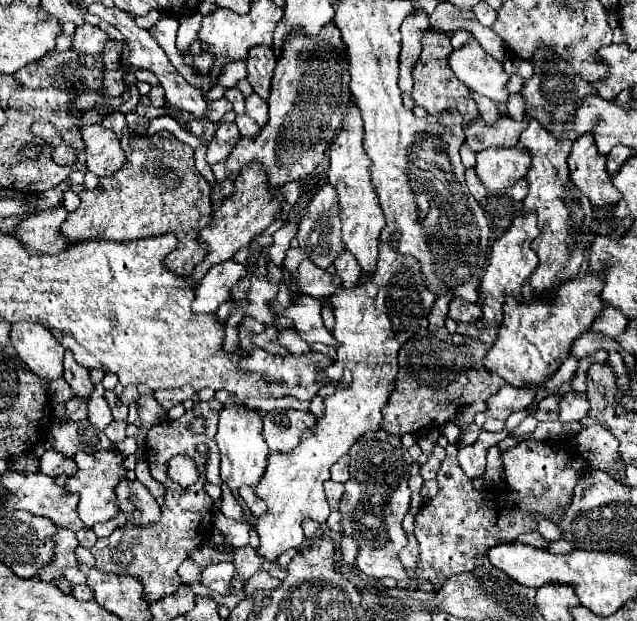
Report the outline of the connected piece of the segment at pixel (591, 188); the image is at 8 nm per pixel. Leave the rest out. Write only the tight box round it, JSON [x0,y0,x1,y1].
[569,132,621,206]

